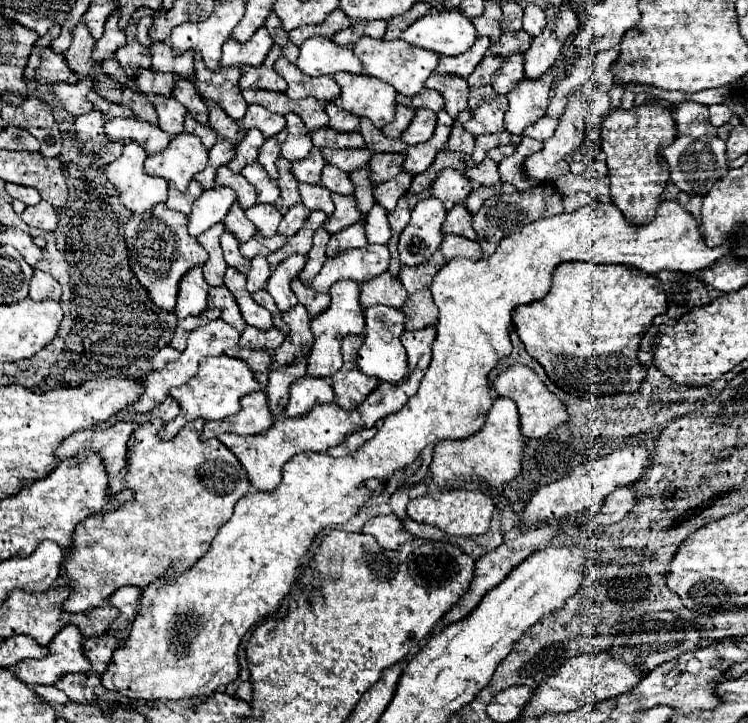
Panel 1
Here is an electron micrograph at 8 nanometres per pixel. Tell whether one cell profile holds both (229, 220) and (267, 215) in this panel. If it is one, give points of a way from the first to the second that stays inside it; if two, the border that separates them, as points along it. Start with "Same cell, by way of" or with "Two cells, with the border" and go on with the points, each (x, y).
Two cells, with the border (245, 210), (244, 213), (246, 214), (246, 217), (254, 224), (257, 234)

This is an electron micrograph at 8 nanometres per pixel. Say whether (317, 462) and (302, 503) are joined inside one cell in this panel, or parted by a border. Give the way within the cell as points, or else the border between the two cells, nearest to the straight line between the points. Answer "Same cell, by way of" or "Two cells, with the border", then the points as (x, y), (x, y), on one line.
Same cell, by way of (302, 488), (293, 502)

